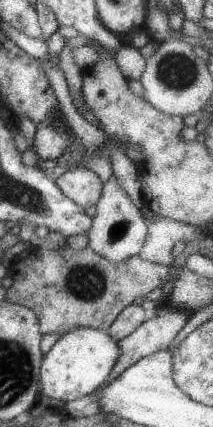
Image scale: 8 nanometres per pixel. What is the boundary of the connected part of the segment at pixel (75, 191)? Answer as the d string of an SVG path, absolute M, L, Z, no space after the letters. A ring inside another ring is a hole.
M83 167L68 168L54 180L68 199L84 208L96 205L104 189L100 176Z

